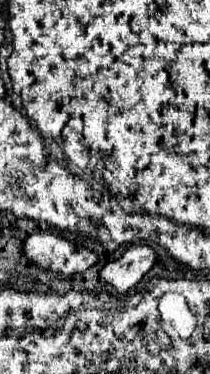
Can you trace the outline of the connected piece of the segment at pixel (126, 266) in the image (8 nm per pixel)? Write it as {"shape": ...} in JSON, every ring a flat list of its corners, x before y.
{"shape":[[130,246,118,260,106,262,100,270,100,280,114,286,118,292,128,292,154,266,156,252,150,246]]}

